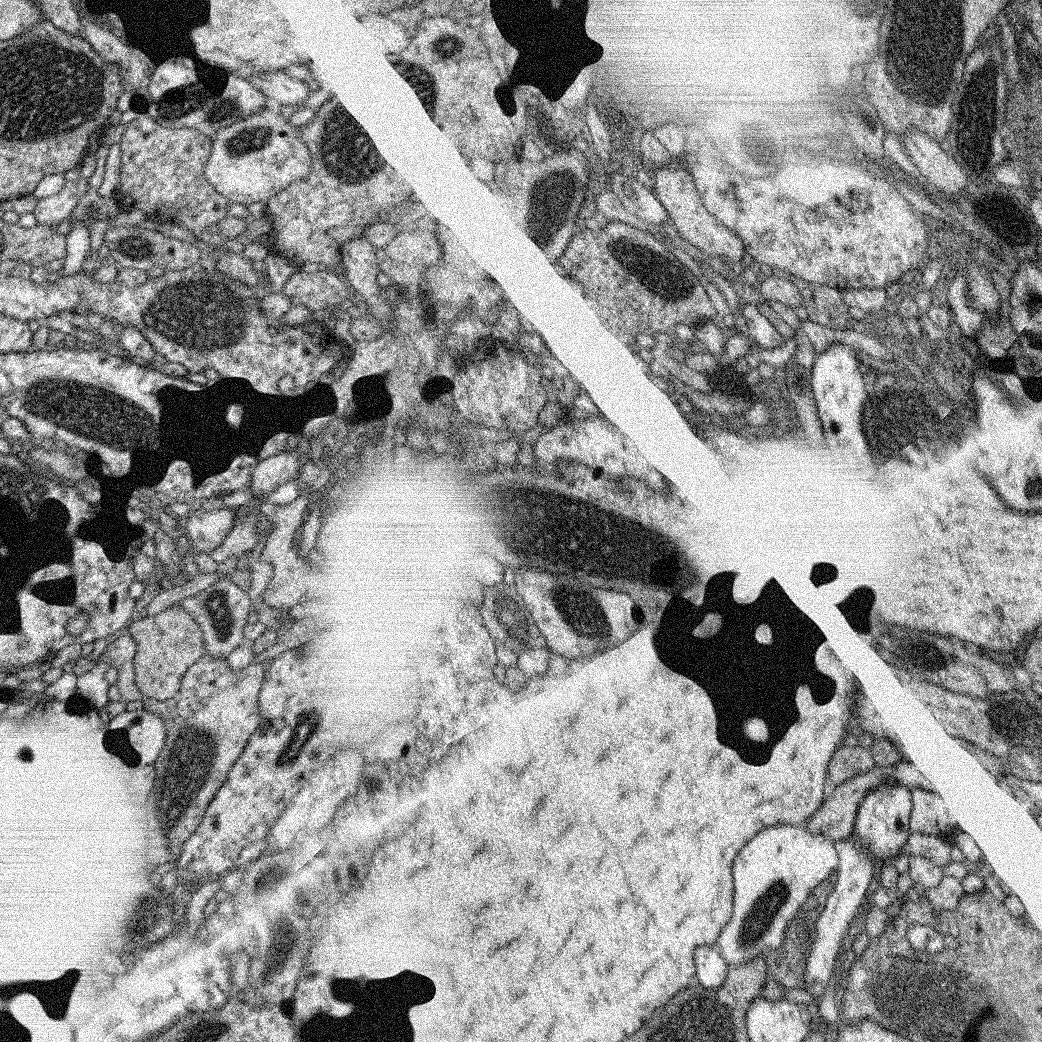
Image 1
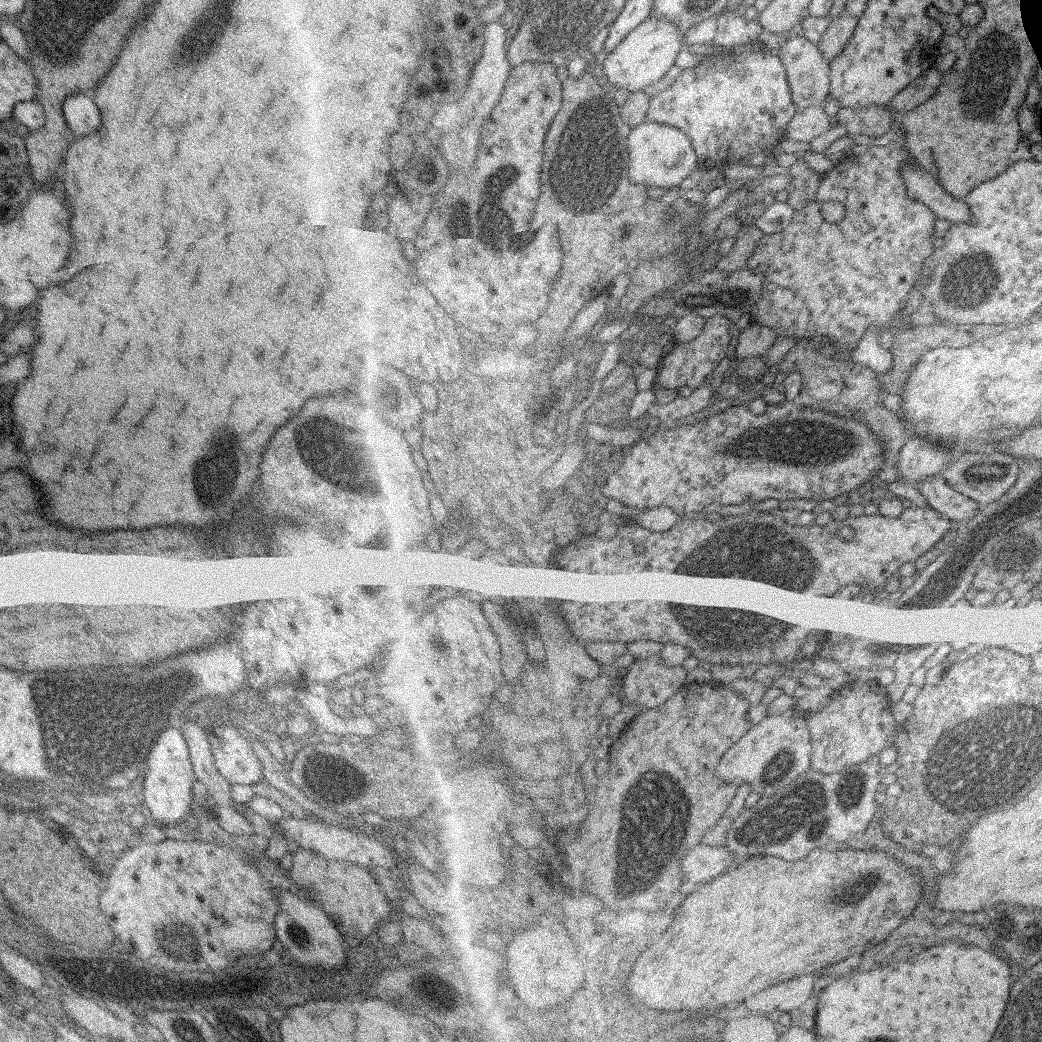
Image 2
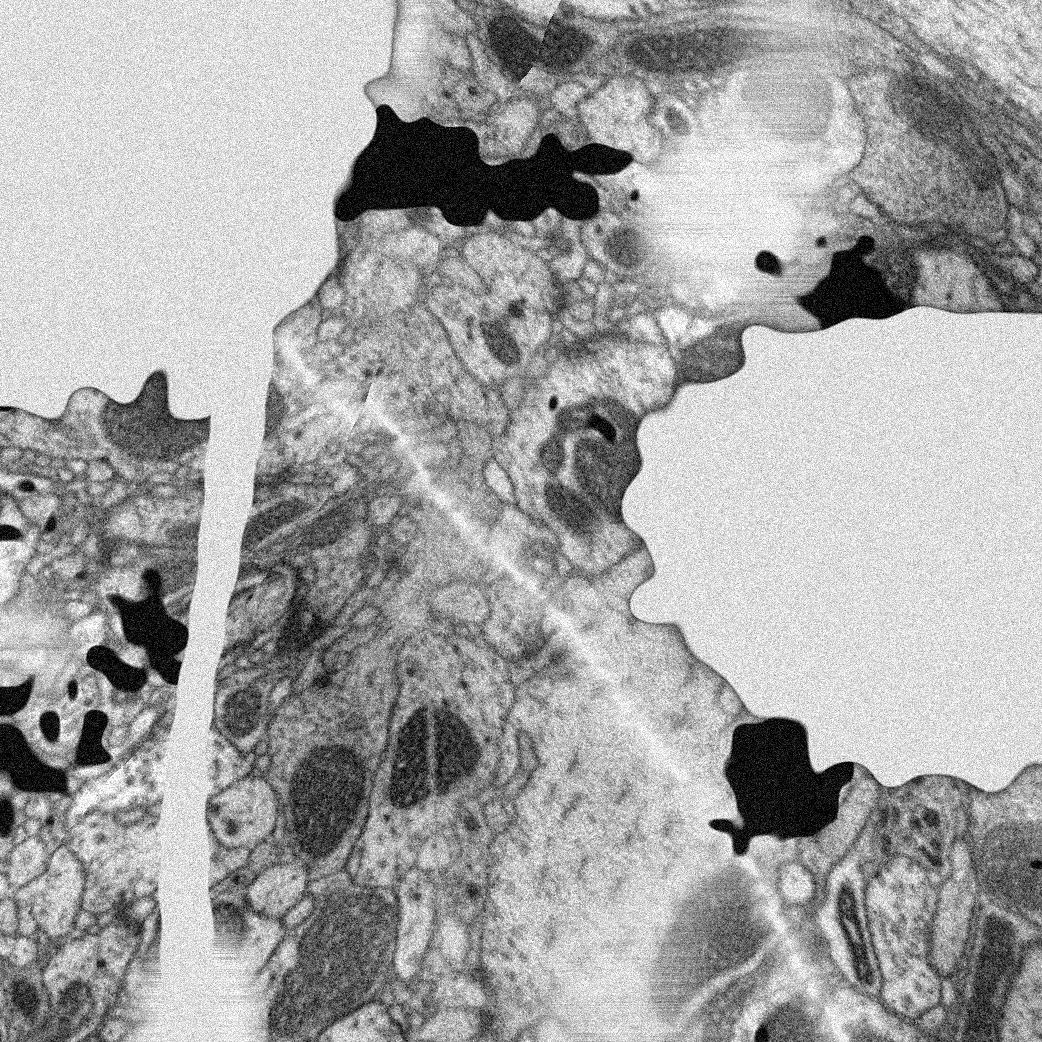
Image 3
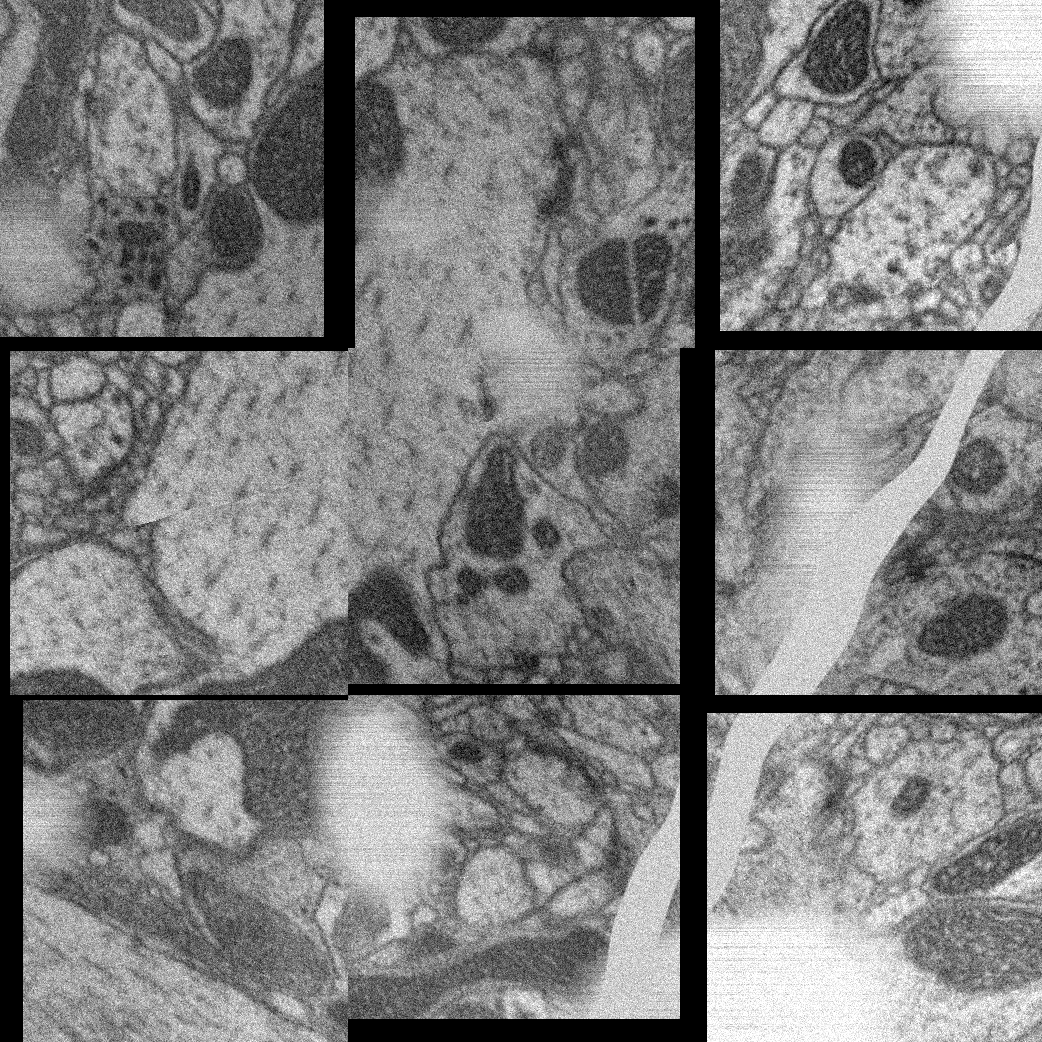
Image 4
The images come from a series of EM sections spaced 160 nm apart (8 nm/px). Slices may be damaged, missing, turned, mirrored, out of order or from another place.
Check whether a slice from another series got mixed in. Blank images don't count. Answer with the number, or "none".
none

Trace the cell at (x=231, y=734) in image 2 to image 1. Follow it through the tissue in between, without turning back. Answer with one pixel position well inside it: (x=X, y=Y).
(x=768, y=337)

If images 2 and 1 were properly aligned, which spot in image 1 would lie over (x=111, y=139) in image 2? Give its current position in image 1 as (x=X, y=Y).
(x=684, y=919)

